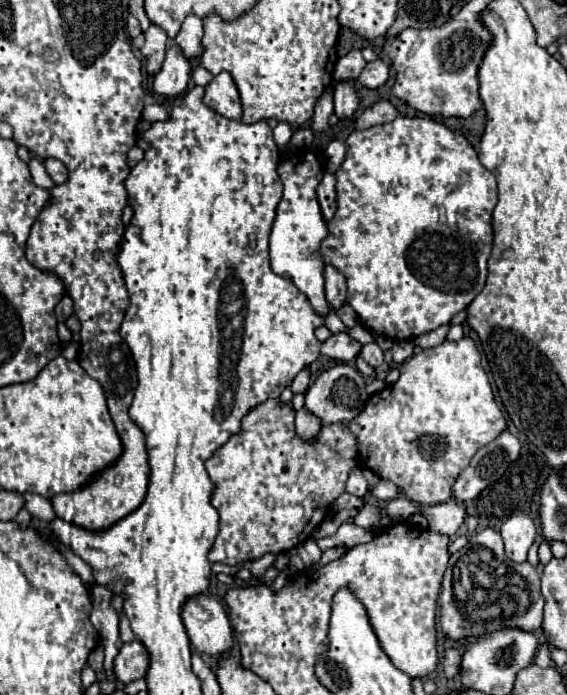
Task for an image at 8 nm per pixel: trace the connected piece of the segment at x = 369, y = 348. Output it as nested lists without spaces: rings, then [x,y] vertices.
[[[372,342],[372,344],[364,344],[358,356],[364,358],[366,364],[372,366],[372,368],[378,368],[378,366],[384,362],[384,352],[382,352],[382,348],[380,348],[376,342]]]

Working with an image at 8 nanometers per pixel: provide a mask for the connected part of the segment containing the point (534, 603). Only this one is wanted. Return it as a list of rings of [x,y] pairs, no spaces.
[[[486,528],[486,530],[470,536],[468,544],[462,550],[458,550],[450,556],[438,600],[440,600],[440,626],[442,626],[442,632],[454,642],[460,642],[460,640],[472,638],[472,636],[498,632],[498,630],[506,630],[506,628],[536,632],[542,626],[544,598],[542,598],[542,592],[540,592],[538,570],[530,562],[516,564],[516,562],[508,560],[506,552],[504,552],[504,542],[502,542],[500,534],[492,528]]]

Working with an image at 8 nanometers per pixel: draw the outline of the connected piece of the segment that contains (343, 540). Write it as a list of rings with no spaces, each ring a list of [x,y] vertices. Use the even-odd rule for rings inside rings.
[[[344,522],[340,526],[340,530],[336,532],[336,536],[330,536],[330,538],[322,538],[318,540],[318,548],[322,552],[334,548],[334,546],[358,546],[358,544],[366,544],[374,538],[374,532],[370,528],[360,528],[360,526],[354,526],[354,524],[348,524]]]

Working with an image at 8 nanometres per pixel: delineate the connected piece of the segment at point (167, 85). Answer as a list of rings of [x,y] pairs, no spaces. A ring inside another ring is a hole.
[[[172,42],[166,50],[162,70],[154,78],[154,92],[166,98],[174,98],[186,90],[188,80],[190,80],[190,62],[184,56],[182,48],[176,42]]]

